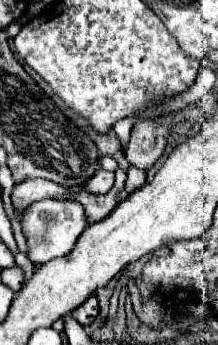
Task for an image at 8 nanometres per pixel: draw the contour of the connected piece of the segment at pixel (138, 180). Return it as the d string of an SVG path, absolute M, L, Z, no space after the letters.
M130 166L128 168L128 180L126 180L126 190L128 192L134 192L136 188L144 186L146 184L146 172L136 168L136 166Z

